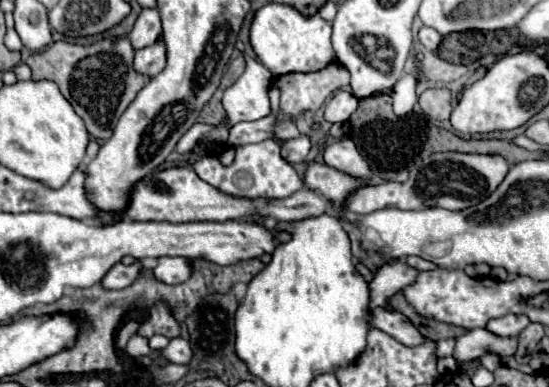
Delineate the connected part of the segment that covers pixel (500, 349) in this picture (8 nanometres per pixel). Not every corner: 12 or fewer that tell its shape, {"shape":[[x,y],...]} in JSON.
{"shape":[[471,329],[457,337],[457,363],[495,353],[509,357],[517,339],[499,337],[487,329]]}

